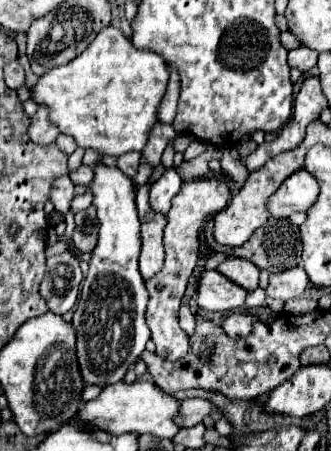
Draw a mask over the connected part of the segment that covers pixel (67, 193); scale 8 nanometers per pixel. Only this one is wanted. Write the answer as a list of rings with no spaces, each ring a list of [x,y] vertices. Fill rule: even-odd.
[[[67,174],[55,178],[55,184],[51,188],[51,202],[55,206],[57,212],[61,212],[63,216],[67,214],[71,200],[73,200],[73,192],[75,192],[75,184],[71,182],[71,178]]]

